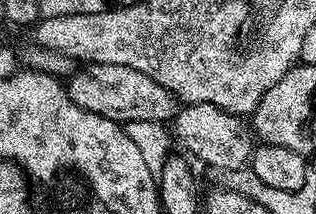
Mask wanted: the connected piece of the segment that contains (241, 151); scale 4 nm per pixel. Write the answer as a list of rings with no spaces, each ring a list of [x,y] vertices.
[[[210,104],[184,105],[171,121],[171,132],[177,135],[178,142],[194,161],[202,160],[213,168],[241,168],[244,164],[246,167],[255,147],[254,133],[242,117],[233,116],[227,110]]]

